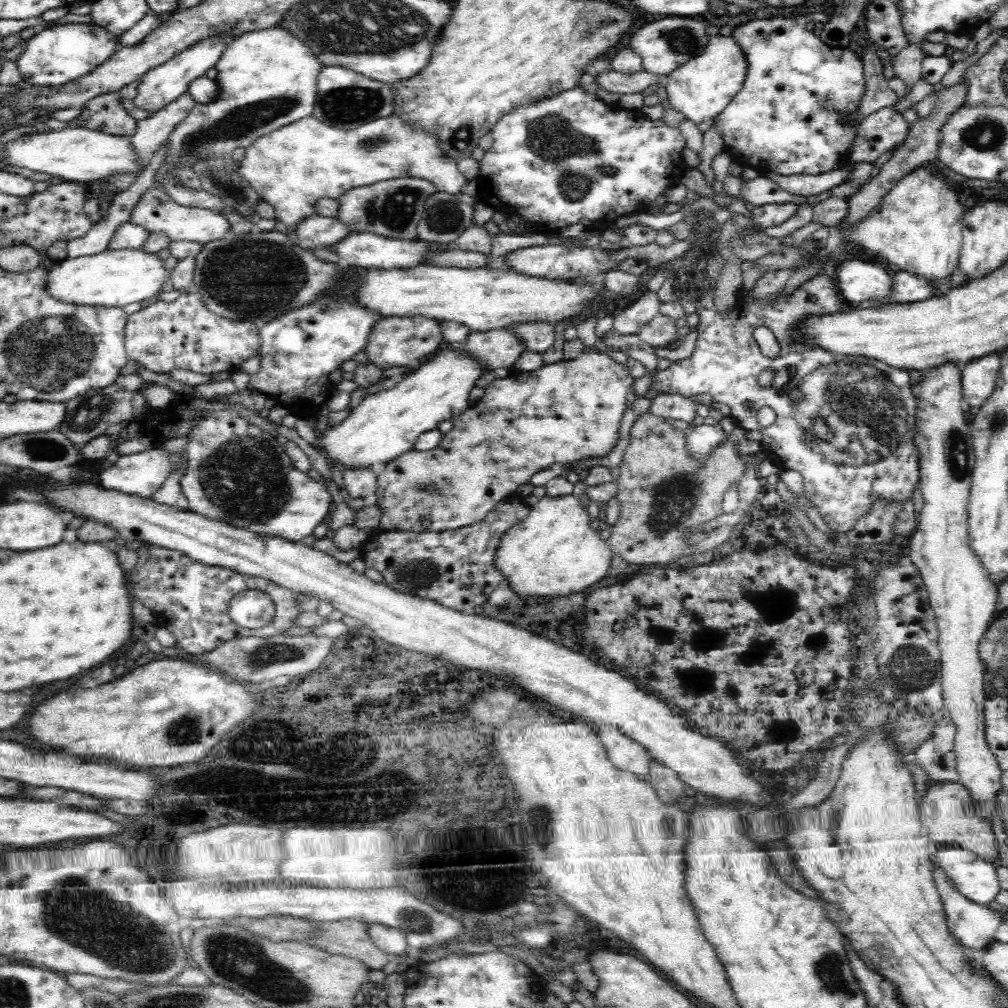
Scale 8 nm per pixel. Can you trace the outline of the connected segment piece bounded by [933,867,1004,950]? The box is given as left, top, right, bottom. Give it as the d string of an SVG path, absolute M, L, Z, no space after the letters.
M940 867L933 868L933 879L942 903L944 903L944 909L946 909L949 933L953 934L953 937L957 938L962 946L972 948L972 950L984 949L990 943L995 943L997 940L994 935L1002 921L1004 921L1003 914L991 910L987 905L978 905L966 899L964 895L958 892L950 879L944 875L944 871Z

